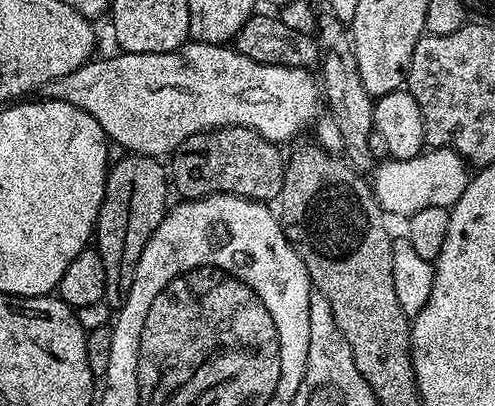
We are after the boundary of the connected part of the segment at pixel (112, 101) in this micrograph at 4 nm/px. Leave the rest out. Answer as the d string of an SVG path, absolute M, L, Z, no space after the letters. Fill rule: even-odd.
M190 40L188 43L180 45L175 51L167 51L166 53L127 53L121 51L118 54L118 57L99 58L100 56L98 56L96 59L90 59L83 67L71 71L71 75L63 75L59 79L51 79L47 83L43 83L39 93L42 98L50 101L66 101L83 111L87 111L87 115L91 115L91 119L95 119L95 123L99 123L99 127L103 127L103 131L110 142L114 146L122 145L125 148L122 150L126 154L138 153L144 157L161 159L164 158L164 153L165 156L172 154L173 150L180 147L191 135L207 133L211 129L222 129L228 125L247 127L251 131L263 135L263 139L274 143L282 143L281 141L291 140L296 133L303 132L308 125L310 128L319 116L317 108L320 105L322 108L323 105L322 86L319 84L318 78L310 70L283 67L282 65L268 65L267 63L255 63L255 59L251 59L248 55L239 55L236 49L232 47L208 45L207 43Z

